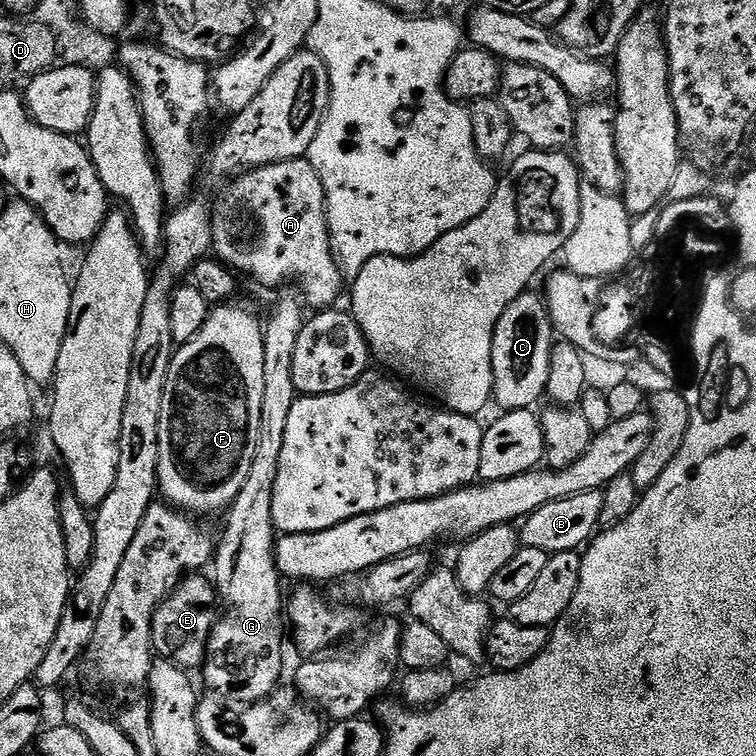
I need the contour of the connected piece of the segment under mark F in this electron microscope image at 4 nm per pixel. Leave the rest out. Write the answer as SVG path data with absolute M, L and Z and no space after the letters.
M225 302L219 306L213 307L208 313L206 322L202 326L202 330L194 337L193 340L188 340L186 343L179 345L172 353L172 361L170 362L170 370L166 378L166 386L162 394L161 420L158 422L158 462L157 462L157 481L158 492L167 503L173 508L179 508L180 511L189 514L200 514L196 512L220 512L231 508L234 498L238 498L238 490L242 490L242 485L246 482L246 477L250 474L250 462L254 462L254 450L258 450L258 430L262 426L262 390L266 390L266 382L262 382L262 370L264 369L264 329L262 320L259 320L252 312L247 312L244 308L239 308L236 302Z

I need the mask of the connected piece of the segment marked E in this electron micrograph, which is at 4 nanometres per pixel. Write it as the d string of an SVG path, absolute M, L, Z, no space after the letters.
M189 574L172 589L172 593L165 598L156 608L156 613L152 619L152 650L159 659L168 660L172 664L177 664L179 668L185 670L199 669L204 663L204 655L208 652L208 639L212 633L212 628L218 619L218 593L213 581L204 577L204 574Z

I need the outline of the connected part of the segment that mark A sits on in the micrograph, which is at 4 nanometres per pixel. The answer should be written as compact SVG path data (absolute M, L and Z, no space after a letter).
M307 158L287 160L254 168L251 172L235 177L229 184L232 185L221 194L220 201L212 204L212 247L215 259L221 260L237 273L245 272L253 276L258 283L268 288L276 288L287 280L293 280L300 287L299 295L309 309L331 309L340 291L343 288L345 291L346 277L332 252L332 237L328 234L328 209L324 207L324 187L322 178L318 178L318 170L314 170Z

